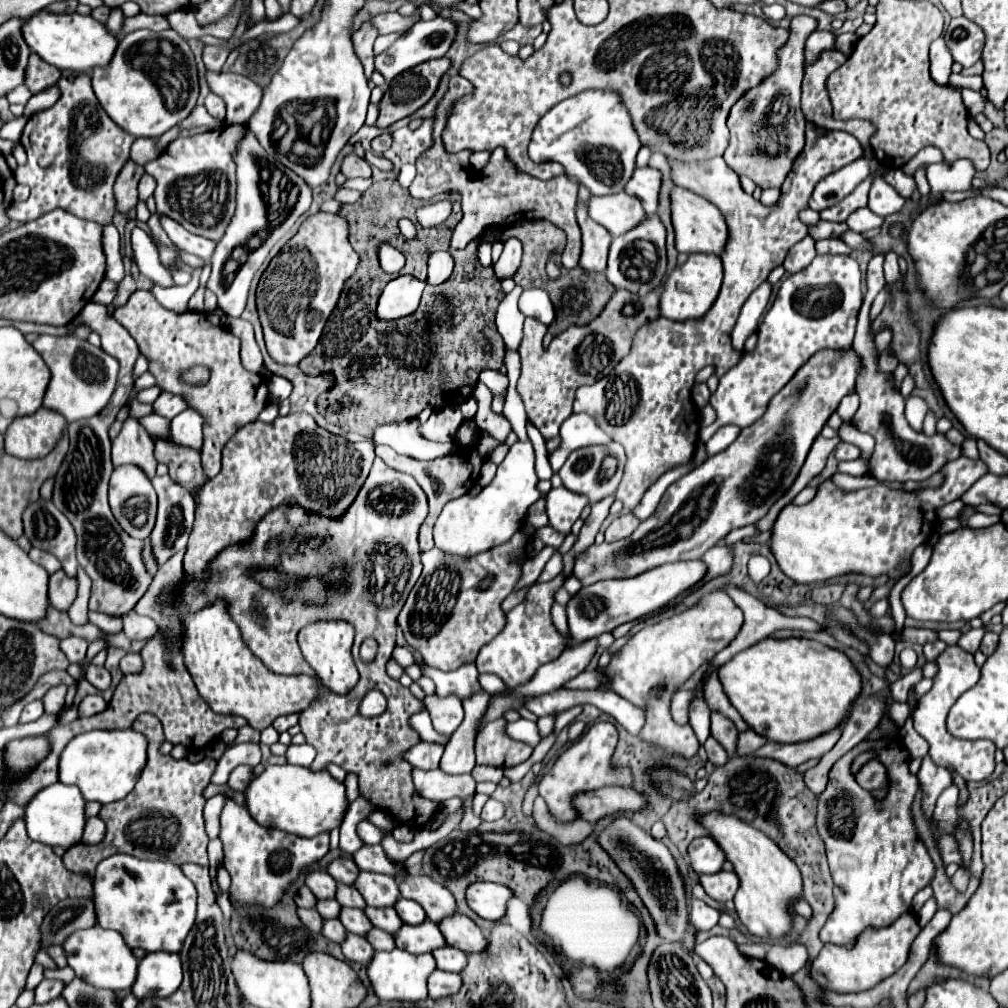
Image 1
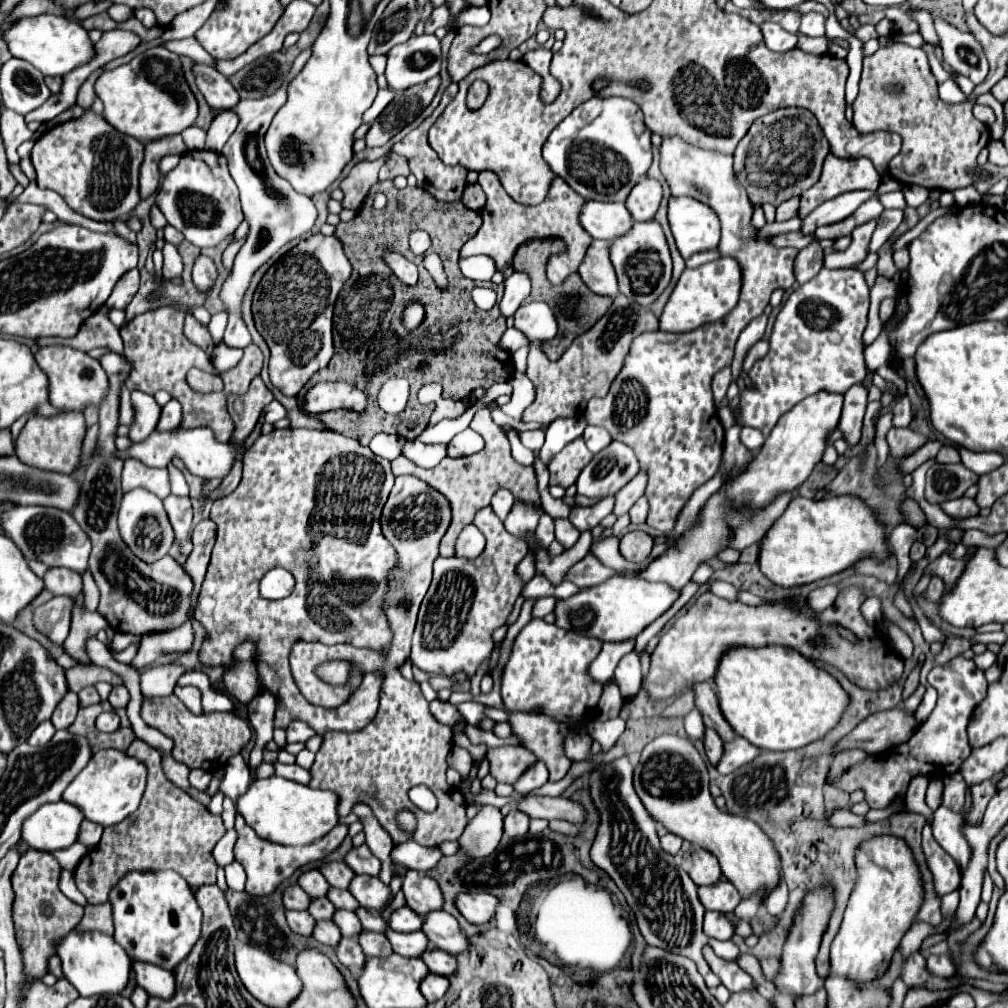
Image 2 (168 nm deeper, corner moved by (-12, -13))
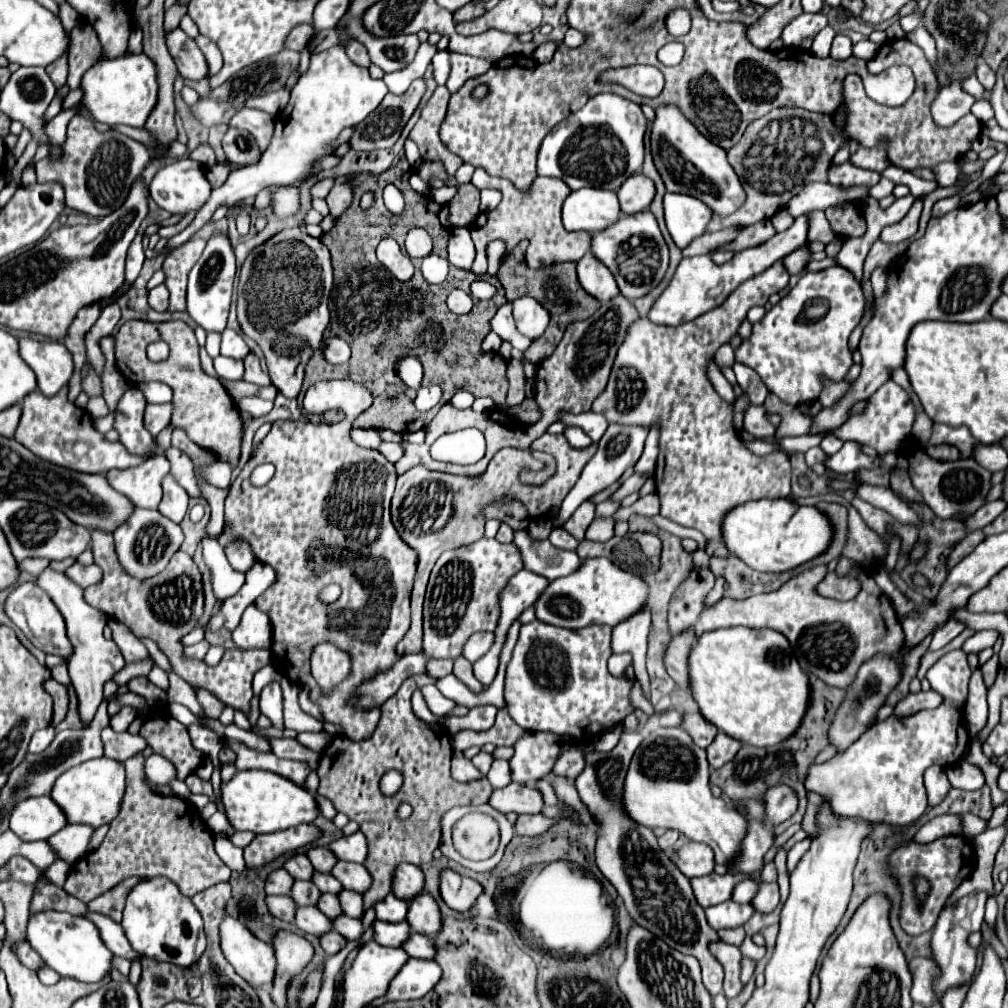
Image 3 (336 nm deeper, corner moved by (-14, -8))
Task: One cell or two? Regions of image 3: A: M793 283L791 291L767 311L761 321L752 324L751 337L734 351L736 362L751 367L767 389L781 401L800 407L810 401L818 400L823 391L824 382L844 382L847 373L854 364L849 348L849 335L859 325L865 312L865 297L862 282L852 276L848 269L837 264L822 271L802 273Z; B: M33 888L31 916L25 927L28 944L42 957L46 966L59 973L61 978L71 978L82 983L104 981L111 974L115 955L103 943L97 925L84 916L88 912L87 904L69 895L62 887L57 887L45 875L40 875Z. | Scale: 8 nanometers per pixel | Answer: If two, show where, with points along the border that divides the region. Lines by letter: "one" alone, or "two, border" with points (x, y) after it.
A: one
B: two, border (31, 915), (44, 909), (54, 909), (83, 916)

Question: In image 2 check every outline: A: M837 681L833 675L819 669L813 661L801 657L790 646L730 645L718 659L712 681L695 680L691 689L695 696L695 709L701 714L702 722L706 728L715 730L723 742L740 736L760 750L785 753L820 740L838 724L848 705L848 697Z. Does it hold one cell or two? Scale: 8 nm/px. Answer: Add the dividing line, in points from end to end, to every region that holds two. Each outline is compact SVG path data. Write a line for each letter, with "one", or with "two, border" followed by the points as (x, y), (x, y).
A: two, border (712, 681), (721, 716), (736, 735)

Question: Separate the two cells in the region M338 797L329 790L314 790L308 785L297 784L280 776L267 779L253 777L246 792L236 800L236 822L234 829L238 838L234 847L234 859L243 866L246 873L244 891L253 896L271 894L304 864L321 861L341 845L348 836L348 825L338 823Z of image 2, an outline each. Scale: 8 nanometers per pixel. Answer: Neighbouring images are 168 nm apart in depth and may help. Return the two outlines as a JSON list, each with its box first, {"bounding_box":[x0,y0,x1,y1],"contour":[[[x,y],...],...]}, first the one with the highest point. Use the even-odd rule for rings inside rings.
[{"bounding_box":[236,775,338,846],"contour":[[[276,775],[267,779],[253,777],[247,791],[237,797],[236,815],[243,817],[259,838],[286,846],[303,846],[323,838],[337,826],[337,802],[338,797],[329,790],[314,790]]]},{"bounding_box":[234,815,348,896],"contour":[[[236,815],[234,829],[238,832],[238,838],[234,847],[234,859],[243,866],[246,873],[244,891],[253,896],[271,894],[283,881],[286,881],[304,864],[324,860],[327,855],[341,845],[345,836],[348,836],[348,825],[337,823],[337,826],[329,830],[329,833],[315,842],[310,842],[303,846],[286,846],[257,837],[253,828],[250,828],[245,823],[245,819],[240,815]]]}]

